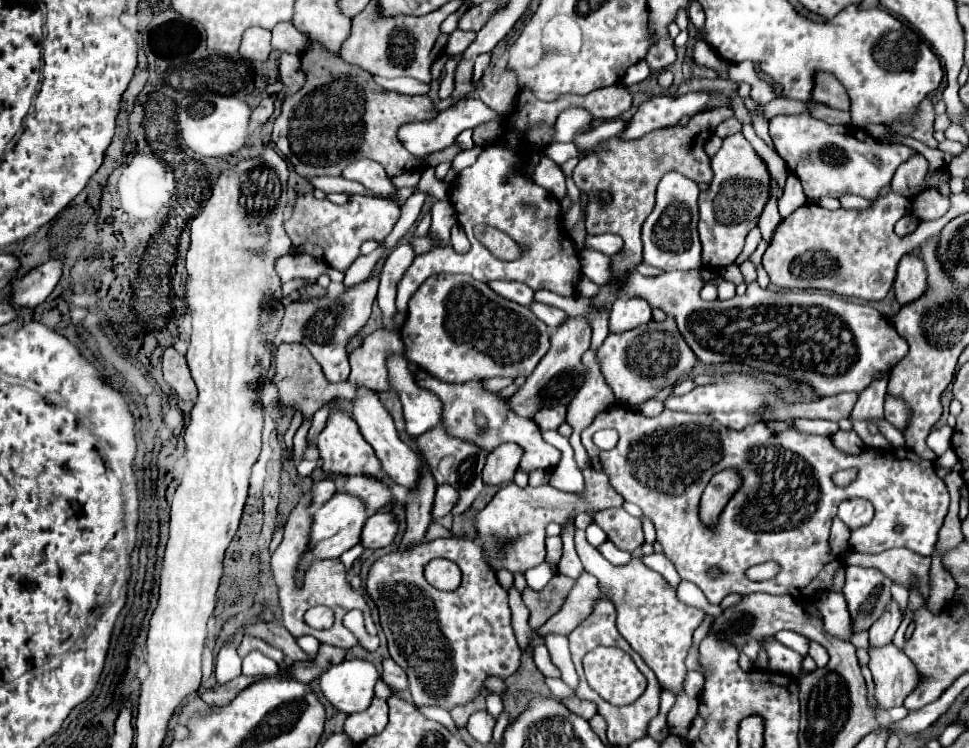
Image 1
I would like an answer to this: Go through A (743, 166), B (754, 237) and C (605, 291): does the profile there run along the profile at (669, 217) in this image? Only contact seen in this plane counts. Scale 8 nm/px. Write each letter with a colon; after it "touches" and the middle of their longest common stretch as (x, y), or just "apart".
A: touches (697, 229)
B: apart
C: touches (654, 204)

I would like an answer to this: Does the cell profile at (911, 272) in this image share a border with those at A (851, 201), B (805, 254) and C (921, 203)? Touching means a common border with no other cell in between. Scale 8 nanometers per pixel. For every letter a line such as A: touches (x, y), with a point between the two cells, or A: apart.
A: apart
B: touches (896, 271)
C: apart

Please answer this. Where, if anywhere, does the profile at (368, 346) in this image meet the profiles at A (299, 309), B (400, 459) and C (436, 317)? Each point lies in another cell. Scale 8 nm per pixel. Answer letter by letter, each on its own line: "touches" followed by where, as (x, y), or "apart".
A: touches (349, 365)
B: touches (367, 385)
C: touches (404, 343)

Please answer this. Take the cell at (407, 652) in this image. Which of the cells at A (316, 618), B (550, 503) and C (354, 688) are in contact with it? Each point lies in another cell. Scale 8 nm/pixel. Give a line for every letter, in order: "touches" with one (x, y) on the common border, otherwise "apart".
A: apart
B: touches (482, 558)
C: apart

